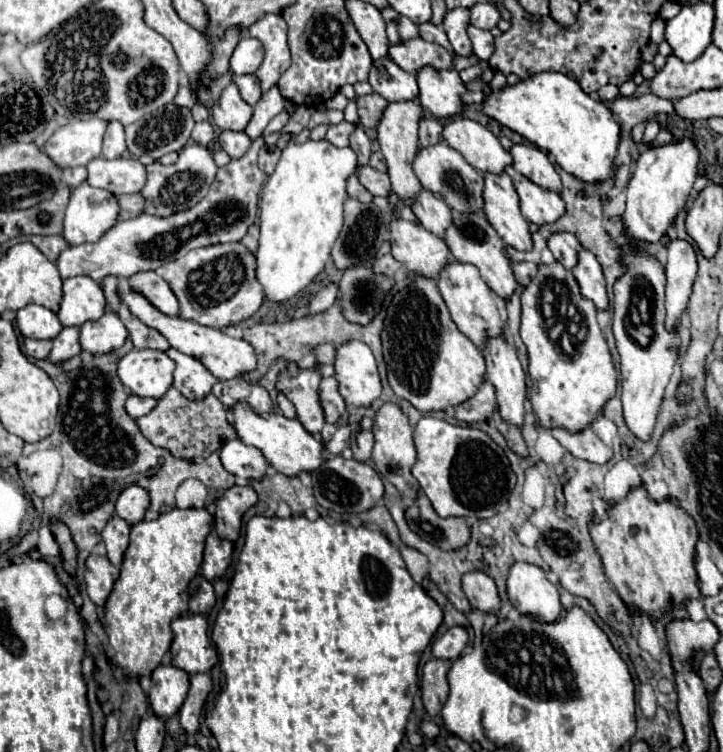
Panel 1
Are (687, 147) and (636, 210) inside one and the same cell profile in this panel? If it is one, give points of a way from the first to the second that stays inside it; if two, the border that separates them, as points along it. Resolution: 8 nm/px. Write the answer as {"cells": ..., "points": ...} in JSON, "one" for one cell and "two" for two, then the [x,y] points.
{"cells":"one","points":[[665,167],[634,199]]}

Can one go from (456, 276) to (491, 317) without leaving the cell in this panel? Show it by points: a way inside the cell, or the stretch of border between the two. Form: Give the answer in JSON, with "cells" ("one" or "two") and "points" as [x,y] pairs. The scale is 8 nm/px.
{"cells":"one","points":[[470,277]]}

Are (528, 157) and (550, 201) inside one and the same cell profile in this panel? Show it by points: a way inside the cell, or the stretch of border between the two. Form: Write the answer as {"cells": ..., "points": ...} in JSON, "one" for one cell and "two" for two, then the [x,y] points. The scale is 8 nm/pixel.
{"cells":"two","points":[[512,165],[515,171],[525,175],[533,183],[560,193]]}

